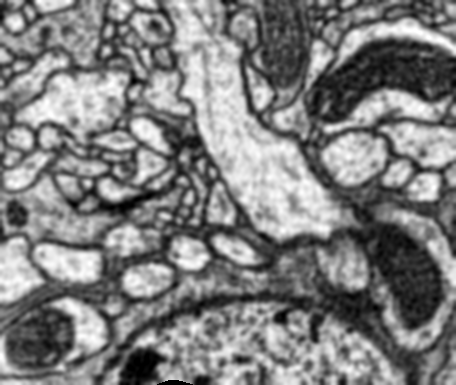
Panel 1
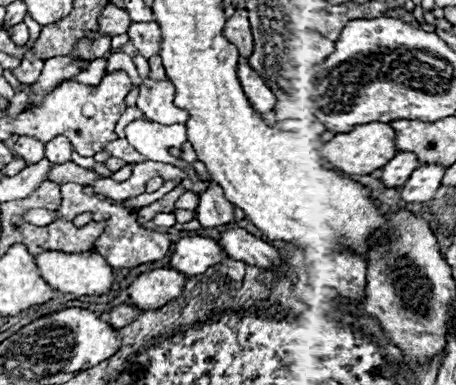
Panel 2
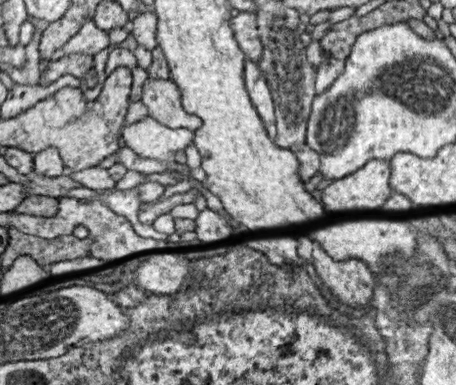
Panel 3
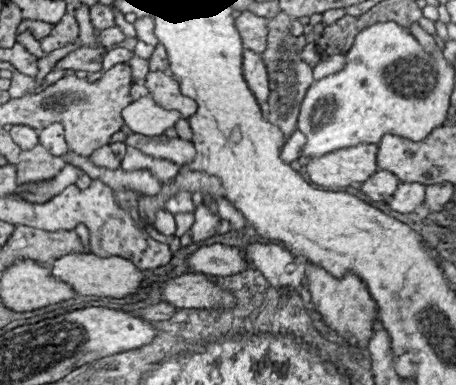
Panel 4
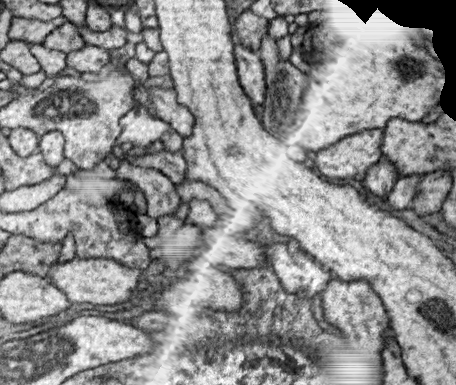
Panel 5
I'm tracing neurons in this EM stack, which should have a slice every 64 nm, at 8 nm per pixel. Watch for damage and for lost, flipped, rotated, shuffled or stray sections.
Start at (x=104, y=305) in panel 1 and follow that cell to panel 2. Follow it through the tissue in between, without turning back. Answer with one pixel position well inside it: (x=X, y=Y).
(x=124, y=315)

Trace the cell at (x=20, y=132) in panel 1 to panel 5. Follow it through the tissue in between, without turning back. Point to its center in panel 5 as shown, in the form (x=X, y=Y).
(x=25, y=143)

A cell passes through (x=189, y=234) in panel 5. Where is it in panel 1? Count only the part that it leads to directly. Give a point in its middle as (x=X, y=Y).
(x=220, y=211)

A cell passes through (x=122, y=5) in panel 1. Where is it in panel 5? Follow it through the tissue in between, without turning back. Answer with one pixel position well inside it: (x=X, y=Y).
(x=98, y=18)

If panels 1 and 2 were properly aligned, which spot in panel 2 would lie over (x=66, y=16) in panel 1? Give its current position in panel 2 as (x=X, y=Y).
(x=68, y=24)

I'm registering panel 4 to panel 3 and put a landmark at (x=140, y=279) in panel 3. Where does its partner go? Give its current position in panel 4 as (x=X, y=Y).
(x=155, y=295)

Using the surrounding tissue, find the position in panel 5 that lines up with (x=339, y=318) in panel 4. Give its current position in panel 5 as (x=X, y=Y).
(x=348, y=311)

